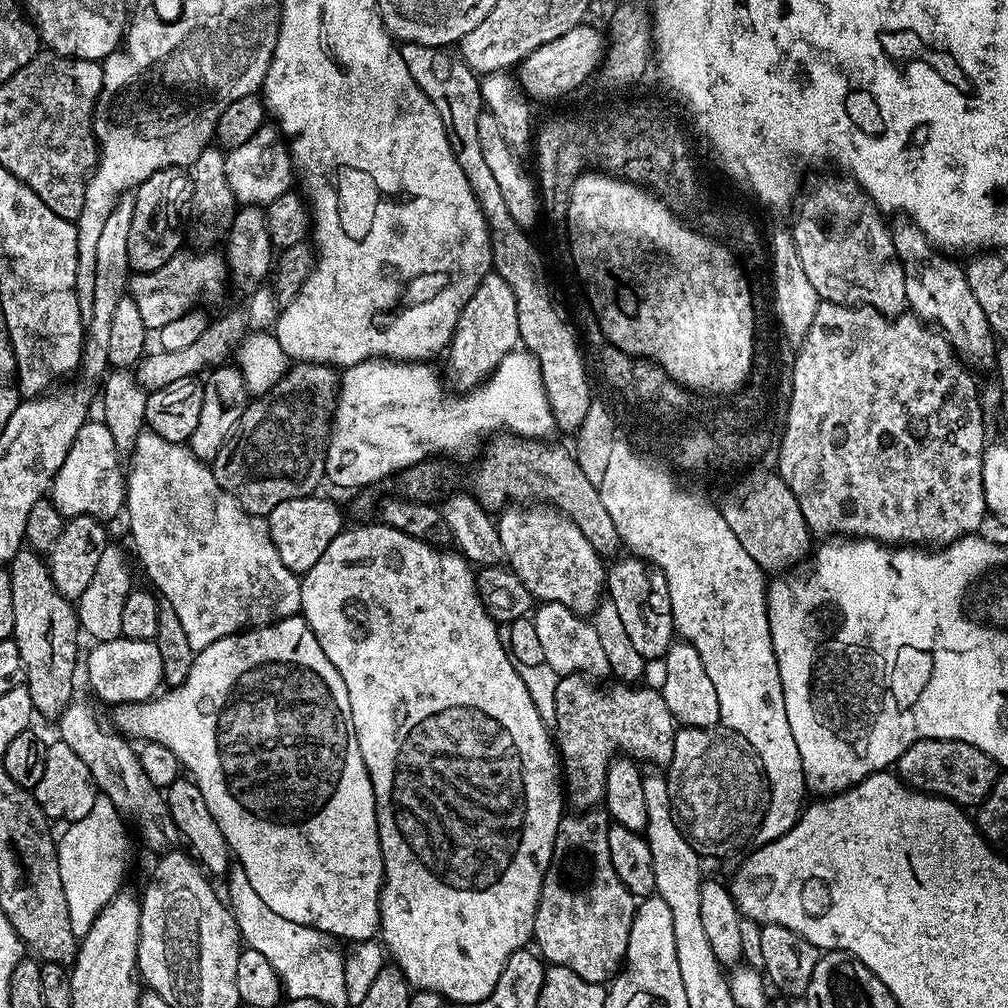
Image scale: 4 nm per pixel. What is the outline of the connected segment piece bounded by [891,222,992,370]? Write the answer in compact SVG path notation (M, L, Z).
M900 223L904 224L898 225L897 228L893 227L891 234L894 250L904 261L908 308L919 319L942 330L943 335L948 337L948 341L956 349L956 355L969 369L987 369L984 356L988 356L988 344L984 344L984 340L988 340L992 332L988 327L986 314L983 313L977 298L974 298L974 293L967 282L965 269L961 265L956 265L954 261L947 260L944 257L947 255L937 254L933 245L929 244L922 230L918 230L915 224Z

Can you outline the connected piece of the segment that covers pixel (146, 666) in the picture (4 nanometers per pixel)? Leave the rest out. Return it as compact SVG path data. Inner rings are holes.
M118 637L95 643L86 662L88 682L93 692L104 702L119 706L144 703L153 699L163 685L162 654L153 640Z

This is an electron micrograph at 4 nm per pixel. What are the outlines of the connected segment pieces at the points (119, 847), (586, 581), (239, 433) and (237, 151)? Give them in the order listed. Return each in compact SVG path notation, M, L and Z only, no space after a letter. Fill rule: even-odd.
M97 795L90 814L81 820L73 820L61 836L58 836L56 857L62 878L62 890L66 890L66 906L70 928L82 938L92 925L92 920L121 891L124 867L128 864L128 838L124 834L125 821L110 802L110 798Z
M509 506L499 513L498 527L507 567L524 581L533 598L540 602L558 602L581 614L596 611L606 588L606 564L572 520L548 506Z
M296 362L289 367L269 392L261 392L249 403L248 409L236 424L233 432L227 433L224 445L216 452L216 461L210 467L218 486L230 494L250 515L267 518L276 506L295 495L311 496L321 483L325 483L324 459L328 453L330 413L336 407L340 390L341 373L335 367L311 362ZM288 452L296 452L296 490L292 490L292 476L288 473Z
M275 126L259 128L250 142L242 142L242 146L227 149L225 174L240 206L267 206L289 192L294 184L294 169L289 145L280 129Z

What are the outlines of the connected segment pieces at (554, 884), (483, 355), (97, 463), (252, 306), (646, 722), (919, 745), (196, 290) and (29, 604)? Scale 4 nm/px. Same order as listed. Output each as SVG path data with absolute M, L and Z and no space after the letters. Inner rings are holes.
M589 810L568 815L558 826L552 862L544 871L532 931L534 944L549 965L561 964L586 982L607 985L624 963L638 900L626 890L614 870L614 862L610 862L607 811Z
M494 270L487 271L462 308L455 324L455 332L446 352L448 360L444 376L447 383L458 392L472 391L487 380L502 358L515 351L520 341L517 302L510 284Z
M92 418L78 430L66 462L52 480L50 499L56 505L60 515L65 518L73 516L92 516L96 520L111 522L116 515L121 515L126 504L126 472L120 469L122 454L116 449L114 434L110 434L103 419Z
M258 286L251 291L247 308L238 308L218 320L213 319L209 326L202 332L200 338L193 345L186 346L183 350L166 351L164 349L147 353L137 364L134 370L136 380L149 392L161 389L181 378L195 377L204 371L225 365L232 352L239 347L245 336L253 331L267 331L271 329L279 316L280 309L275 302L273 289L268 286Z
M574 675L561 676L558 682L557 693L554 694L555 712L557 720L554 725L554 734L557 738L556 748L560 757L561 773L568 771L568 764L572 764L572 756L580 756L580 748L588 752L592 748L592 756L596 756L596 764L604 764L608 769L611 760L617 754L627 755L640 762L652 762L655 767L666 768L674 756L674 738L678 726L670 714L670 708L666 704L663 693L656 687L650 688L643 684L616 682L610 690L604 692L598 690L591 679Z
M916 740L894 765L895 771L913 792L941 796L953 804L979 806L996 785L998 765L982 750L961 740Z
M184 250L171 256L158 270L138 272L131 277L130 295L138 304L142 322L148 329L158 330L174 322L176 318L182 318L197 307L196 299L204 304L212 304L223 294L230 273L225 257L216 252L218 251L207 250L192 253Z
M21 546L13 554L6 571L10 574L10 582L14 590L14 630L12 631L18 654L22 654L24 667L24 684L30 690L30 702L34 702L34 713L37 717L55 721L73 703L72 683L76 680L76 632L81 631L77 619L77 609L73 601L68 600L58 590L52 581L45 557L32 551L27 546Z

